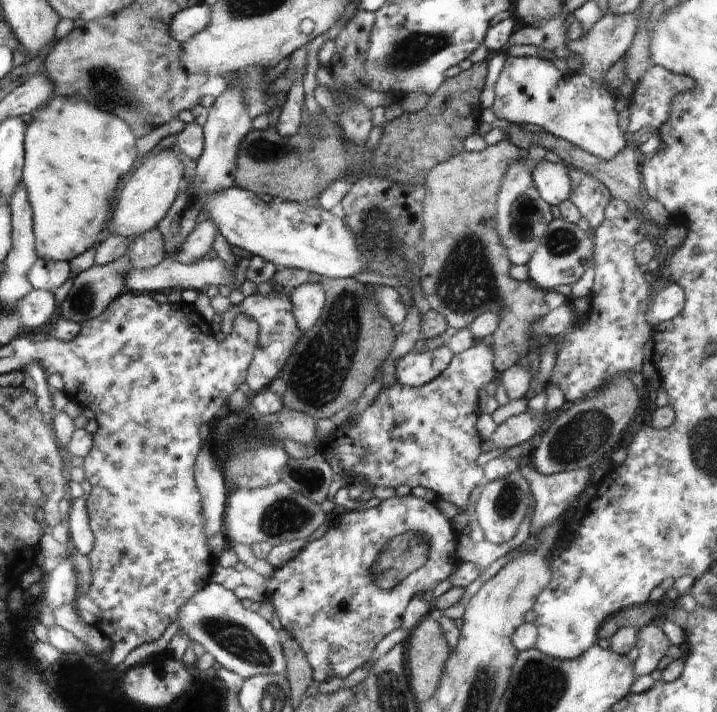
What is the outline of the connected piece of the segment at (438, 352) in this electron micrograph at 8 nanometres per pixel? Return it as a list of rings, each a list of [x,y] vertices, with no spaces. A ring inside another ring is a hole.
[[[446,345],[433,350],[428,346],[422,351],[413,350],[408,352],[395,364],[397,380],[404,386],[421,387],[436,378],[441,372],[444,372],[453,356],[452,350]]]

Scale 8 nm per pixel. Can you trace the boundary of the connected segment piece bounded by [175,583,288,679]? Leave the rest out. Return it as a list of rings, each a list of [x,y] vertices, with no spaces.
[[[210,583],[194,592],[180,608],[175,622],[192,642],[198,642],[208,654],[212,654],[219,666],[236,672],[244,679],[256,675],[288,678],[286,658],[277,630],[260,613],[246,609],[233,591],[219,584]]]

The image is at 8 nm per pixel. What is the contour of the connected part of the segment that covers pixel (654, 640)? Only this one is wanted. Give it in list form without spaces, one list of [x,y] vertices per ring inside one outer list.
[[[653,623],[645,625],[638,632],[637,647],[639,654],[634,662],[634,674],[639,677],[656,670],[660,660],[666,656],[668,648],[672,648],[673,644],[659,624]]]

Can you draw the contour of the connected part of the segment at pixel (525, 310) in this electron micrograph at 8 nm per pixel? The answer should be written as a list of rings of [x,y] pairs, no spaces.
[[[503,138],[494,145],[487,145],[482,152],[468,152],[463,150],[460,154],[434,165],[424,177],[425,197],[422,201],[423,239],[418,248],[418,262],[422,264],[418,276],[420,288],[430,309],[441,314],[448,323],[448,327],[456,330],[469,327],[474,319],[484,312],[498,312],[500,323],[493,332],[494,368],[501,374],[512,364],[519,362],[522,356],[529,353],[542,353],[546,346],[550,346],[557,339],[550,336],[534,336],[532,324],[544,318],[550,308],[546,304],[546,290],[532,286],[528,281],[514,280],[509,273],[511,262],[508,250],[502,246],[492,218],[496,216],[496,198],[506,174],[506,168],[520,158],[520,148],[512,144],[508,138]]]

